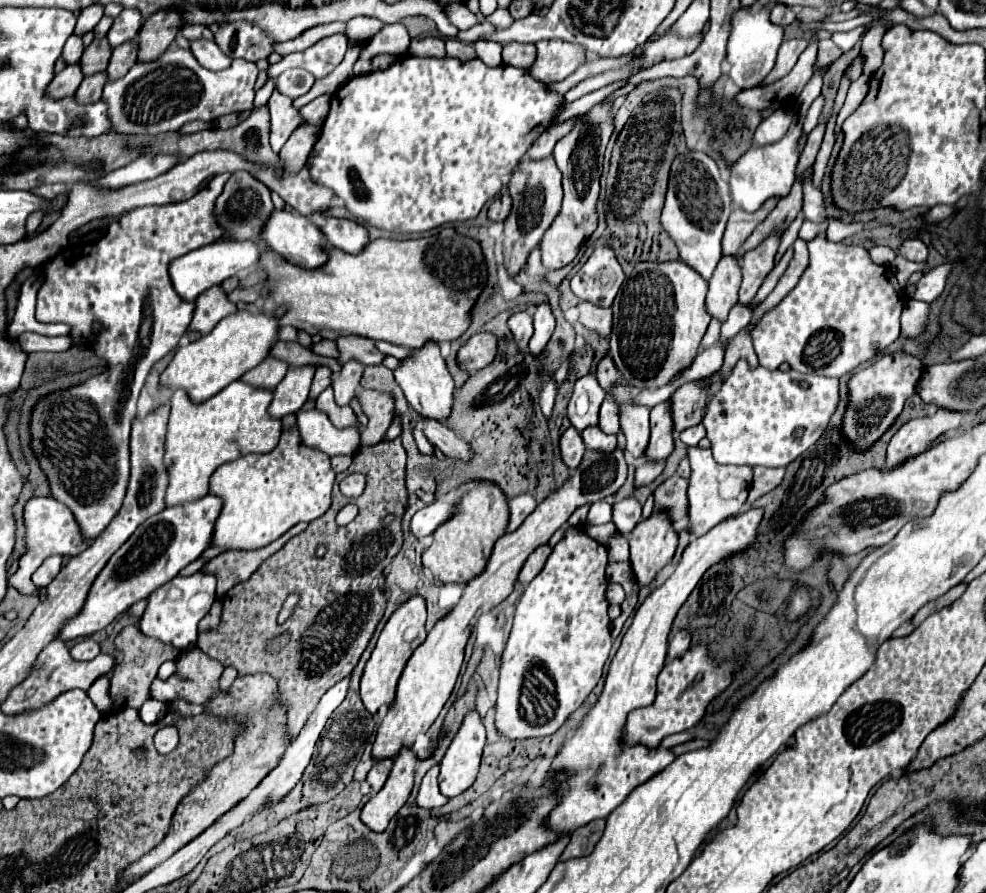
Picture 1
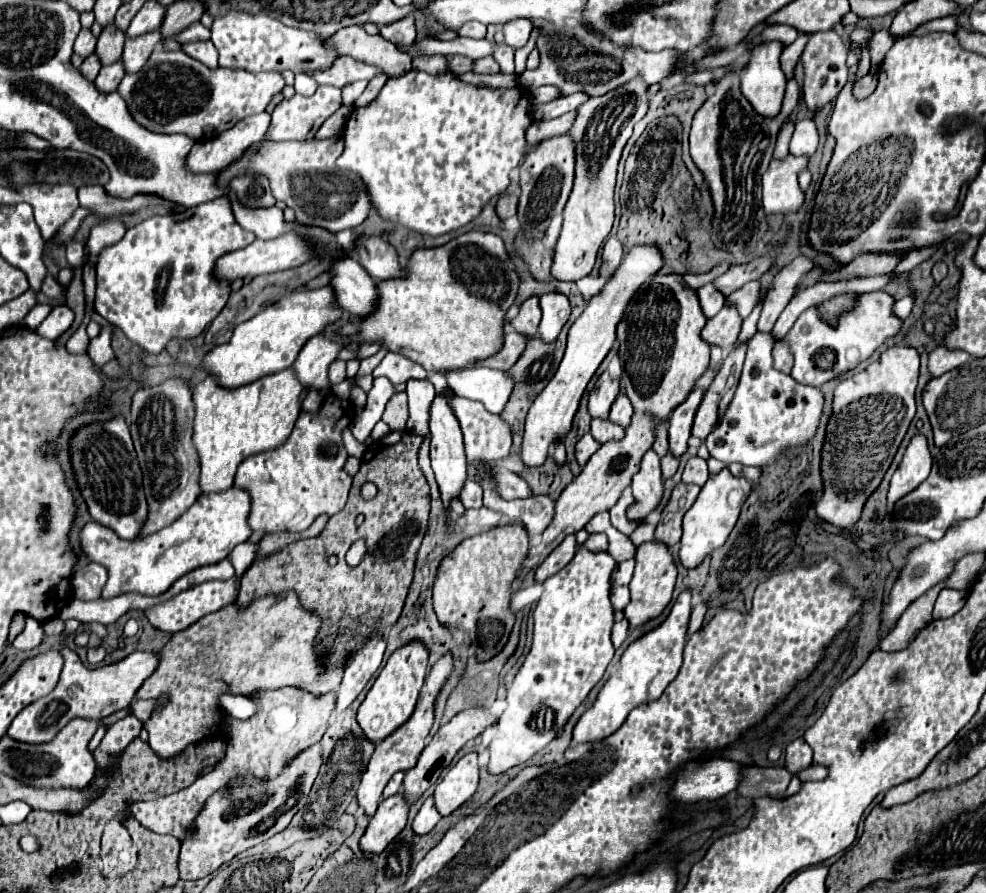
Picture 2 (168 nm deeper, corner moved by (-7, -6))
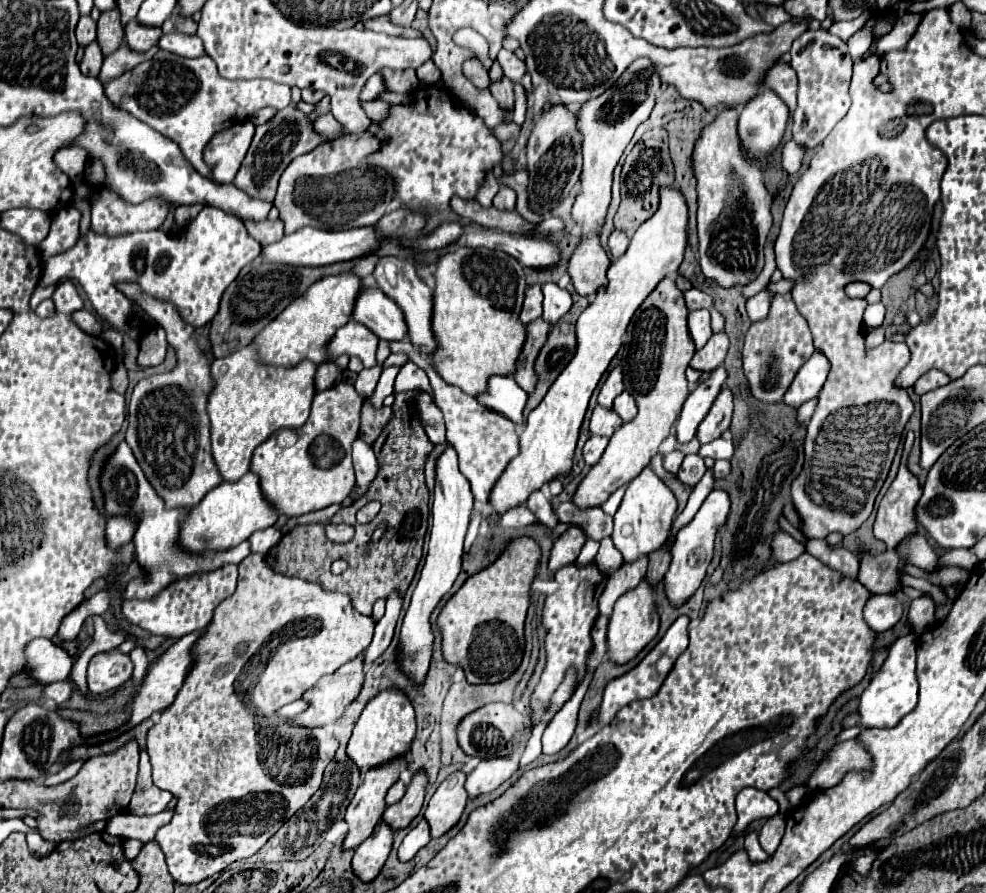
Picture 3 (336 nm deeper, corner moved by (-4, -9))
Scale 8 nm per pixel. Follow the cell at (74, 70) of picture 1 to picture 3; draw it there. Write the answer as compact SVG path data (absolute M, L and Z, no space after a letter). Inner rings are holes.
M93 41L89 47L85 47L85 55L81 59L81 71L85 75L91 75L91 77L97 77L99 71L101 71L101 65L103 65L103 53L101 53L101 47L97 45L97 41Z

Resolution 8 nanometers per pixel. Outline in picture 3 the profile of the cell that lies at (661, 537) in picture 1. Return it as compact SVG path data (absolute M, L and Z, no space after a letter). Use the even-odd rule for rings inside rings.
M641 581L633 591L619 597L619 601L613 607L613 613L609 617L609 627L607 627L609 661L615 665L625 665L633 661L653 641L657 631L659 631L659 615L655 611L653 591L645 581Z

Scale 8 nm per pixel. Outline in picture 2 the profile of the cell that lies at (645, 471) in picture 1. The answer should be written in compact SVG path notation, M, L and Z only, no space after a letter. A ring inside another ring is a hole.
M670 452L666 456L662 456L662 478L668 480L676 474L678 470L678 458L674 458Z

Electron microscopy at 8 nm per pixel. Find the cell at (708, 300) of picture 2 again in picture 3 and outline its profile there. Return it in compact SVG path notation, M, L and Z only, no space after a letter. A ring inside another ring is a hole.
M697 309L689 313L689 335L693 339L695 349L701 349L709 337L711 337L711 327L709 327L709 311L707 309Z

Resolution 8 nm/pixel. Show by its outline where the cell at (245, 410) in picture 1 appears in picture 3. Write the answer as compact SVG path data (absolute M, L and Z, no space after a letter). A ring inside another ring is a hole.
M255 345L213 361L211 373L217 385L209 395L207 413L211 419L213 457L223 481L241 479L249 471L255 447L267 441L269 435L287 427L297 429L307 421L315 397L315 371L317 365L309 359L295 367L273 367L261 361Z

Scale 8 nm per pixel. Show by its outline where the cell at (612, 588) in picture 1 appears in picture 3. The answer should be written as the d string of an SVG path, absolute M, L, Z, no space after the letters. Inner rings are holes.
M647 467L643 473L639 473L627 487L625 497L613 517L613 545L617 551L621 551L625 563L635 561L639 555L649 555L657 549L661 549L669 537L673 519L677 513L677 499L671 493L671 489Z

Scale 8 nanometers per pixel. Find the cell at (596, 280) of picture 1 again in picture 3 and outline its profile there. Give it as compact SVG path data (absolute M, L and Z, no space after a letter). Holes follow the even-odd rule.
M615 229L615 231L611 233L611 237L609 237L609 249L611 249L611 253L613 253L613 259L621 257L621 255L627 251L627 247L629 247L629 237L625 235L625 231Z

